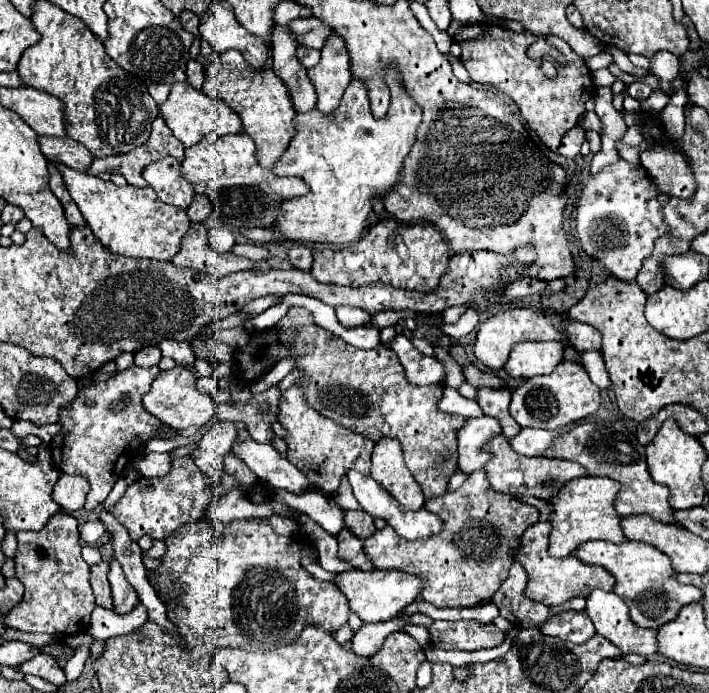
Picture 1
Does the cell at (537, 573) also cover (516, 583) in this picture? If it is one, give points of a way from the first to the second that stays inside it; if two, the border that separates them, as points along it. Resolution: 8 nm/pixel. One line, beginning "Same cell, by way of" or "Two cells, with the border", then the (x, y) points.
Two cells, with the border (515, 560), (524, 566), (528, 574), (525, 594), (535, 602), (554, 606)

